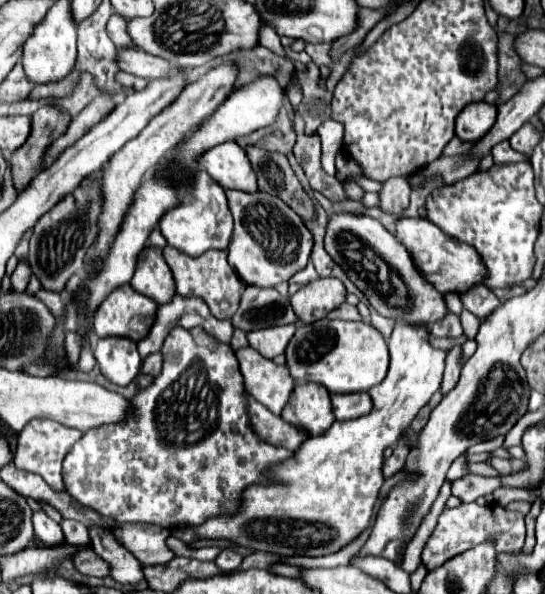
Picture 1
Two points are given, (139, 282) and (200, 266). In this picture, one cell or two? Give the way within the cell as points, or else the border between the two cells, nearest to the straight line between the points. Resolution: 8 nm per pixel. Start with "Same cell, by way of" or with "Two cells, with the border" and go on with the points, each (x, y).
Two cells, with the border (163, 249), (164, 259), (166, 260), (166, 263), (168, 263), (170, 269), (172, 270), (172, 275), (175, 281), (175, 290), (177, 294)

